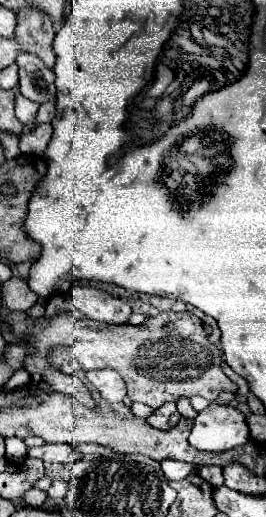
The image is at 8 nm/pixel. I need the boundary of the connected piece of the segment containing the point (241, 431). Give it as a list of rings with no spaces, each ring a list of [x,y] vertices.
[[[212,403],[194,419],[188,443],[210,445],[218,451],[228,451],[248,443],[248,435],[250,429],[246,417],[238,409]]]

